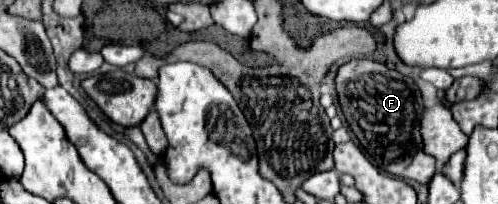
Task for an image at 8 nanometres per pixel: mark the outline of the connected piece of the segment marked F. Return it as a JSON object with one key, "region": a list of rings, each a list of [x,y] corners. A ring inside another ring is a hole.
{"region":[[[353,58],[339,66],[335,74],[335,88],[343,116],[365,150],[365,156],[377,168],[393,176],[427,184],[435,174],[435,160],[421,148],[419,120],[423,100],[415,82],[371,58]],[[367,94],[371,94],[371,98],[367,98]]]}

